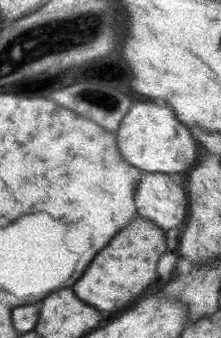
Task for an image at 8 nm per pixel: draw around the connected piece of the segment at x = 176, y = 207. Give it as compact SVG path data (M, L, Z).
M146 173L142 177L138 191L136 191L136 207L142 217L150 219L165 232L168 229L174 229L174 227L183 228L190 212L189 200L186 199L186 193L180 186L179 180L176 176L165 173Z

